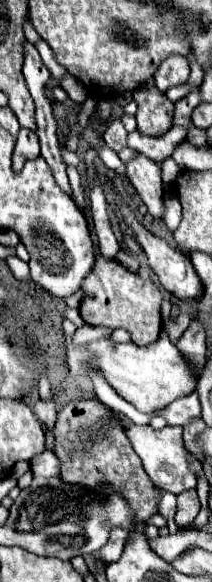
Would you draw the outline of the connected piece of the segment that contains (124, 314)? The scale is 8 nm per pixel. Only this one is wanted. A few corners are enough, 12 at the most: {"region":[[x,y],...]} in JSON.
{"region":[[95,257],[81,283],[87,325],[123,327],[149,345],[161,331],[159,289]]}

